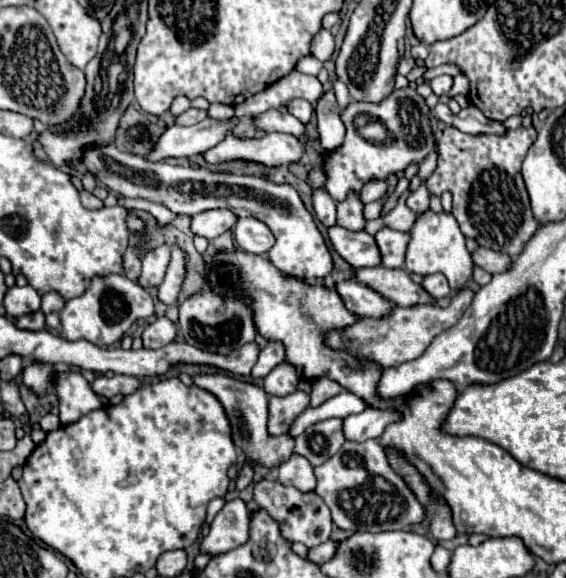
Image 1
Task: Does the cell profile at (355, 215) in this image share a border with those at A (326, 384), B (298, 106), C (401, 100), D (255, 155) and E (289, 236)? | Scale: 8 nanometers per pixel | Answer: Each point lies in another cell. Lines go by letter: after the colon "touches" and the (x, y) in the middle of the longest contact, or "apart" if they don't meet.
A: apart
B: apart
C: touches (348, 195)
D: apart
E: apart

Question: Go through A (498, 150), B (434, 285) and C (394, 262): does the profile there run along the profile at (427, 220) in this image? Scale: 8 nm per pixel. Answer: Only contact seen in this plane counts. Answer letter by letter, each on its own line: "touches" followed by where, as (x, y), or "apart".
A: touches (458, 225)
B: touches (444, 276)
C: touches (406, 249)

